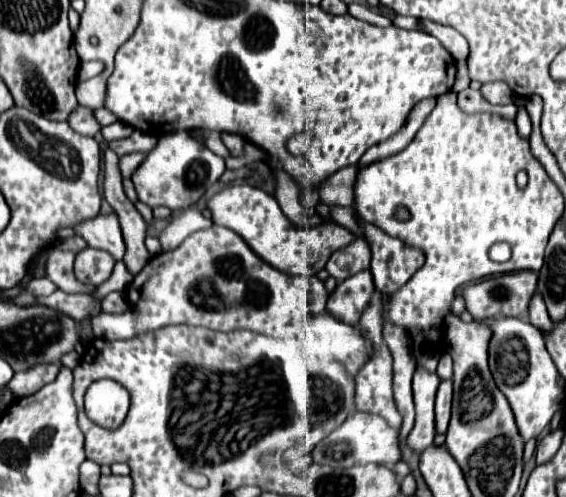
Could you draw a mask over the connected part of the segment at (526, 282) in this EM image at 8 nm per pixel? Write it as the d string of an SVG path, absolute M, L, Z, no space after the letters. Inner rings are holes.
M516 271L516 273L504 273L490 279L482 279L478 283L468 283L462 289L462 295L466 299L468 311L476 319L484 317L520 317L528 311L528 303L536 291L538 275L534 271Z

